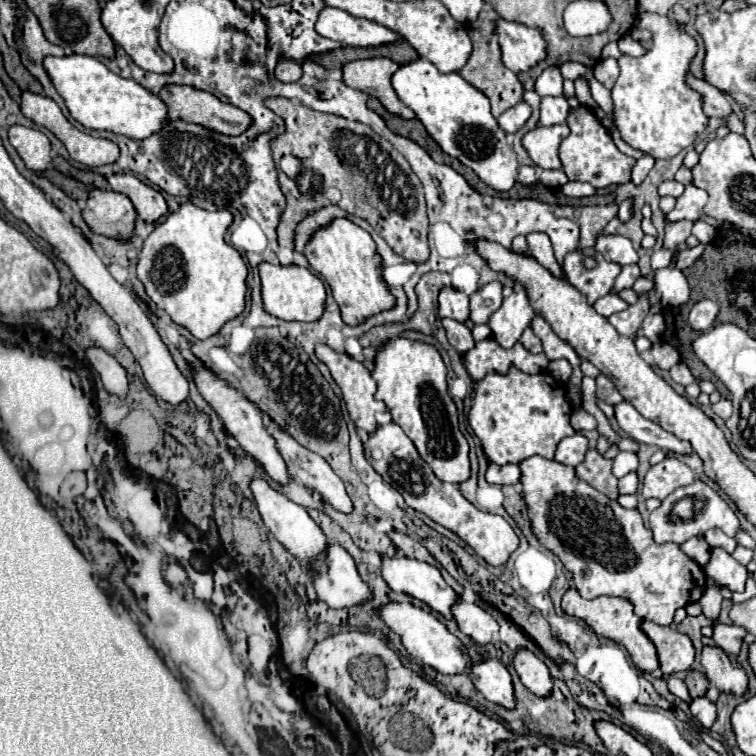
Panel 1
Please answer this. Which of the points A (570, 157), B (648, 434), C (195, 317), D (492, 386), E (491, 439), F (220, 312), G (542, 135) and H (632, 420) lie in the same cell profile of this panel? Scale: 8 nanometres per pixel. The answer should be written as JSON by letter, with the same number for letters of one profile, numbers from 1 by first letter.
{"A":1,"B":2,"C":3,"D":4,"E":4,"F":3,"G":5,"H":2}

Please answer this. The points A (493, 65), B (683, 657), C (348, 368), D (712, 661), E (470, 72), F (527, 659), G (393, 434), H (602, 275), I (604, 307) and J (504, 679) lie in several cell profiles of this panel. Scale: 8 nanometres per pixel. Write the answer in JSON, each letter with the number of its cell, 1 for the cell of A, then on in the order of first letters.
{"A":1,"B":2,"C":3,"D":4,"E":1,"F":5,"G":6,"H":7,"I":8,"J":9}

